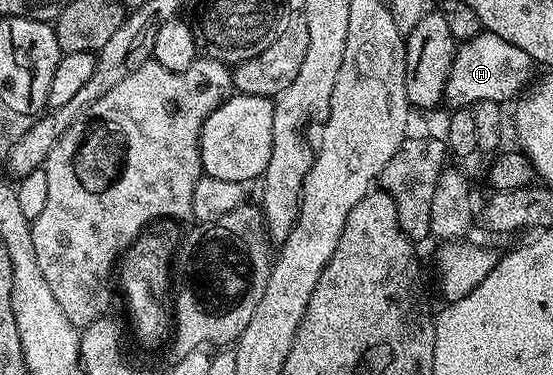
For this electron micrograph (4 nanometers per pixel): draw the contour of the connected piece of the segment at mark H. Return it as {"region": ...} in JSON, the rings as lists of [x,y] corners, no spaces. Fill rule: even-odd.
{"region":[[[488,32],[479,33],[462,41],[456,47],[453,55],[453,70],[449,73],[449,79],[445,85],[444,101],[450,102],[450,107],[453,108],[472,108],[483,100],[508,103],[508,98],[516,99],[530,85],[534,77],[533,69],[535,69],[535,63],[527,56],[527,52],[523,52],[523,48],[515,48],[515,44],[503,40],[503,36],[495,36]]]}

